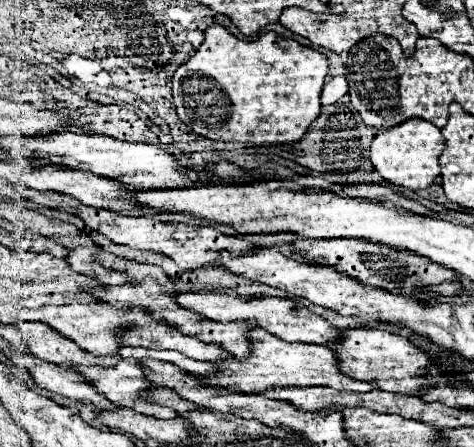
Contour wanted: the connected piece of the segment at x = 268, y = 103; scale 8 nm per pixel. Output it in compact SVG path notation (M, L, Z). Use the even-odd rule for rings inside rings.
M209 26L199 50L177 68L173 78L173 98L179 118L197 134L209 140L237 140L251 146L299 142L311 122L321 112L319 94L327 76L327 56L301 46L291 38L267 32L257 40L239 40L223 26Z

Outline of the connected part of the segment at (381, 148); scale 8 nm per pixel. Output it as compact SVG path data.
M411 118L409 122L403 122L389 130L381 130L371 142L369 156L375 170L385 178L385 182L397 184L415 192L415 190L429 188L435 182L435 178L441 174L439 156L443 152L443 146L445 142L437 126L421 118Z

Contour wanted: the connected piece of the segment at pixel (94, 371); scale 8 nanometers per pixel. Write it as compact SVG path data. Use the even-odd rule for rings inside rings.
M127 358L127 360L119 360L115 366L109 366L109 368L101 368L101 366L75 366L75 368L69 368L69 370L75 370L77 374L83 376L83 380L87 380L87 384L95 386L99 390L99 394L103 394L109 402L113 402L115 406L121 406L121 408L131 408L133 412L139 412L139 414L145 414L145 416L155 416L155 418L163 418L163 420L169 420L169 418L177 418L177 414L165 406L159 406L159 404L149 404L145 400L139 398L139 394L143 390L147 390L151 386L151 382L147 382L145 374L143 374L143 368L141 364L135 360L135 358Z

